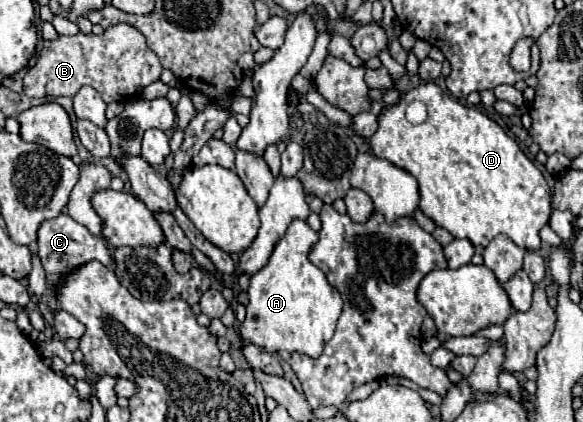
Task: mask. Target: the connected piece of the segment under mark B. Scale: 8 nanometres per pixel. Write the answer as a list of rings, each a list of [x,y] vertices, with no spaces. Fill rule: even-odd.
[[[129,24],[107,28],[101,36],[83,34],[59,36],[59,40],[45,40],[37,62],[23,78],[23,92],[29,98],[69,96],[73,98],[81,86],[95,88],[101,98],[109,102],[129,102],[141,96],[143,88],[161,76],[161,62],[147,46],[143,34]]]

